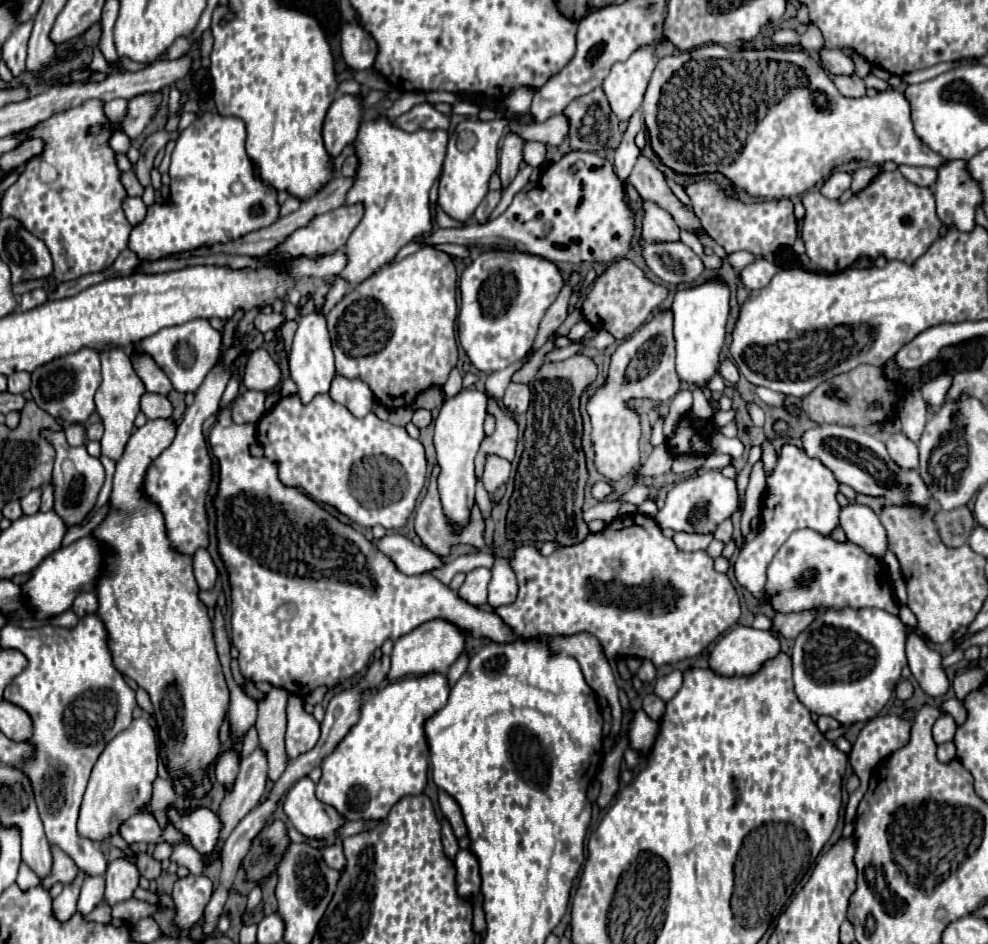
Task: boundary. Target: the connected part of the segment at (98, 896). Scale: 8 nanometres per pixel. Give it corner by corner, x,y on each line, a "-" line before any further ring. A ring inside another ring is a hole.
87,877
81,887
77,911
87,917
103,899
105,899
105,879
103,877

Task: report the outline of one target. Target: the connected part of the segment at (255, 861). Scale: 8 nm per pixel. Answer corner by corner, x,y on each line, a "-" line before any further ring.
281,821
269,823
253,841
251,851
243,859
243,867
247,871
247,879
259,881
265,875
273,873
279,865
279,859
291,839
287,837
287,829

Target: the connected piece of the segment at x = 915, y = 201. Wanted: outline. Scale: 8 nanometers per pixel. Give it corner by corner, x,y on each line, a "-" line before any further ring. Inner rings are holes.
885,171
877,175
861,193
851,195
851,199
845,203
841,203
839,199
825,199
819,191
809,191
803,197
803,207
807,213
801,225
801,239
805,241
809,261
817,271
823,273
841,273
859,257
877,259
879,255
883,255
887,261
899,259
903,263
915,263
939,239
939,231
943,225
937,219
931,189
909,183
899,171

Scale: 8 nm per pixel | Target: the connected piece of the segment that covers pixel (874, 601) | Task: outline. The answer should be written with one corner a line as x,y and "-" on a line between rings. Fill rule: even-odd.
811,529
795,531
783,547
773,557
767,569
767,595
771,597
771,605
779,613
805,611
805,609
843,609
843,607
877,607
889,611
891,615
899,615
899,605
893,601
889,579
881,567
881,563
867,555
855,543
837,543
831,537
823,537
-
807,569
817,569
817,579
803,587
799,577

